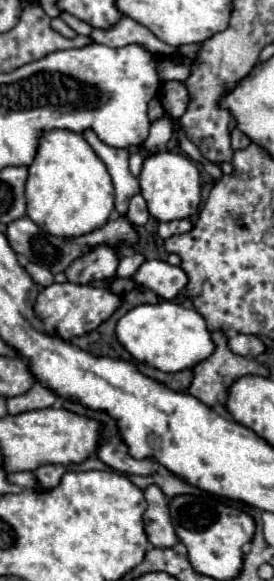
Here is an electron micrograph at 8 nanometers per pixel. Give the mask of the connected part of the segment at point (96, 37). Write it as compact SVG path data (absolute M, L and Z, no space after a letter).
M124 16L114 28L110 30L92 30L90 40L96 44L106 44L106 46L128 46L128 44L142 44L146 46L152 54L158 54L160 58L172 58L176 54L176 48L162 42L158 36L154 36L146 26L138 24L136 20Z

